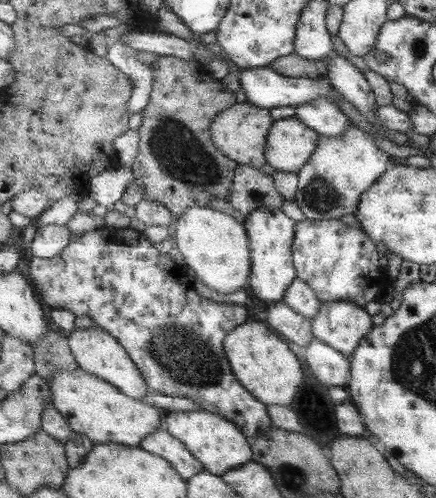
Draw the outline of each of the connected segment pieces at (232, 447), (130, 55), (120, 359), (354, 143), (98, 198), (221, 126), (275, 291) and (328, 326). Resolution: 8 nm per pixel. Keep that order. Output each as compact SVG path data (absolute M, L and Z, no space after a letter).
M208 410L171 411L165 415L164 427L185 443L185 446L204 464L204 468L213 474L222 476L243 464L253 461L253 447L247 442L245 434L232 421Z
M124 35L116 38L114 43L108 49L107 58L133 82L134 92L128 105L129 113L137 114L145 110L151 102L155 71L151 64L145 64L137 58L138 51L124 42Z
M90 326L88 329L75 329L70 333L69 346L76 356L79 368L85 372L92 373L93 376L99 376L101 379L109 381L109 384L121 389L127 396L134 399L147 400L149 396L148 384L137 366L136 361L127 352L124 345L117 340L116 336L109 334L99 326Z
M349 124L345 136L320 135L320 143L309 163L298 172L299 184L296 202L307 219L331 220L357 212L365 194L391 168L391 156L377 144L376 136L365 132L360 125Z
M116 167L104 170L99 176L92 178L90 198L94 199L101 206L114 206L125 194L126 183L135 180L135 174L131 169Z
M249 100L242 104L237 102L213 120L212 139L217 145L217 149L228 158L235 160L238 165L251 165L255 168L261 168L261 166L268 164L266 146L269 132L274 123L269 109L258 107Z
M265 206L251 212L244 222L252 248L252 275L249 285L255 296L267 304L284 301L291 284L298 277L293 256L297 223L287 214L283 214L281 208L265 208Z
M322 302L313 318L313 334L325 344L351 357L361 340L373 330L373 315L353 302L332 304Z

